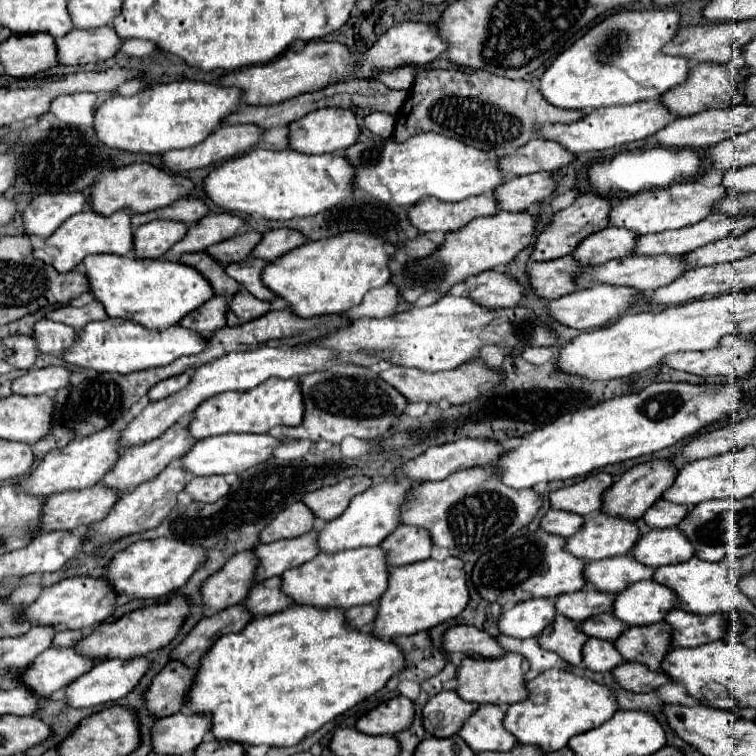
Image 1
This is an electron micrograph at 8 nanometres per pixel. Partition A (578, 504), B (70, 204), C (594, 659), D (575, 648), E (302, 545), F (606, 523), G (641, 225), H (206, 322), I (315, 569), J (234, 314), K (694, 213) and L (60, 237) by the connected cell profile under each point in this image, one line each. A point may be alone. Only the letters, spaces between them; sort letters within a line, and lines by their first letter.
A
B
C
D
E
F
G K
H
I
J
L

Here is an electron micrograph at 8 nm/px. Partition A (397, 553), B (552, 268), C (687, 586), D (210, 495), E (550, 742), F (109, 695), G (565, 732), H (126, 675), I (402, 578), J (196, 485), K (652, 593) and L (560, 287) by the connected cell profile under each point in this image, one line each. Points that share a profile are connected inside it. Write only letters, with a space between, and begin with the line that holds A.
A
B L
C
D J
E G
F H
I
K

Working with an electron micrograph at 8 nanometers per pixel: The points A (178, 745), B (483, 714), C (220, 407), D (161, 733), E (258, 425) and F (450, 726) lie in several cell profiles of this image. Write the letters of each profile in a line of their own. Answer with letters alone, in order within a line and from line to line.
A D
B
C E
F

